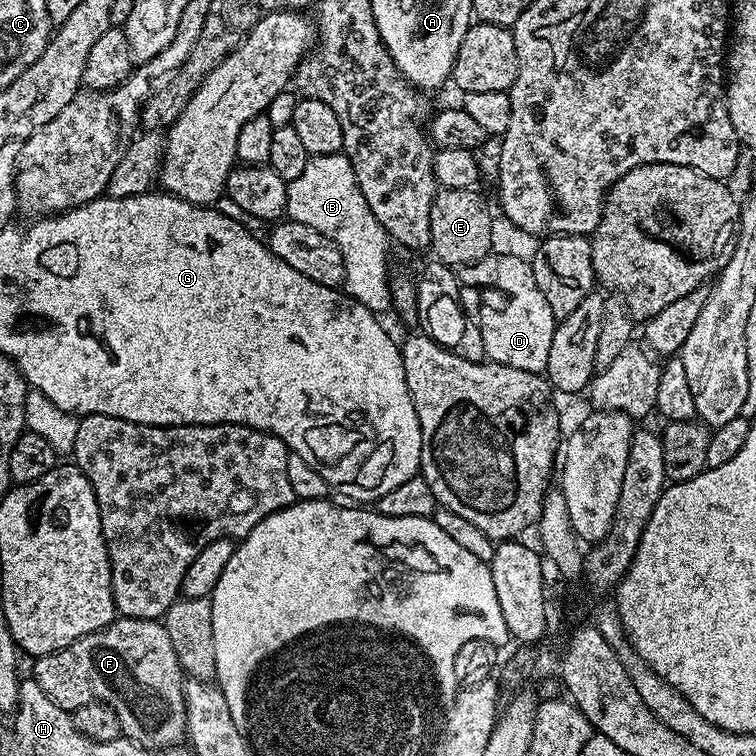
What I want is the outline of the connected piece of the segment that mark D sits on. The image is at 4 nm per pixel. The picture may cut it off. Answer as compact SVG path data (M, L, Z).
M491 252L478 263L465 265L458 278L465 289L489 288L501 296L500 308L490 309L488 316L478 320L485 357L493 364L514 366L514 370L543 373L548 367L550 338L554 338L558 317L538 289L531 263L516 254Z

